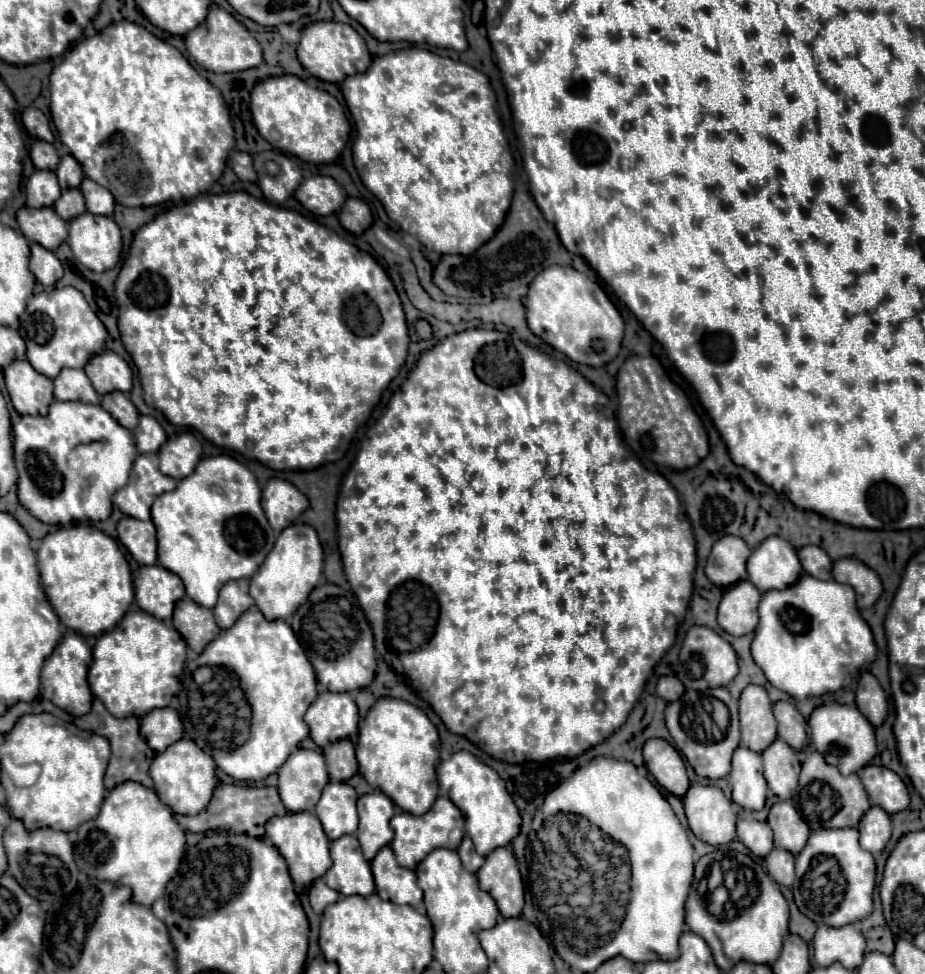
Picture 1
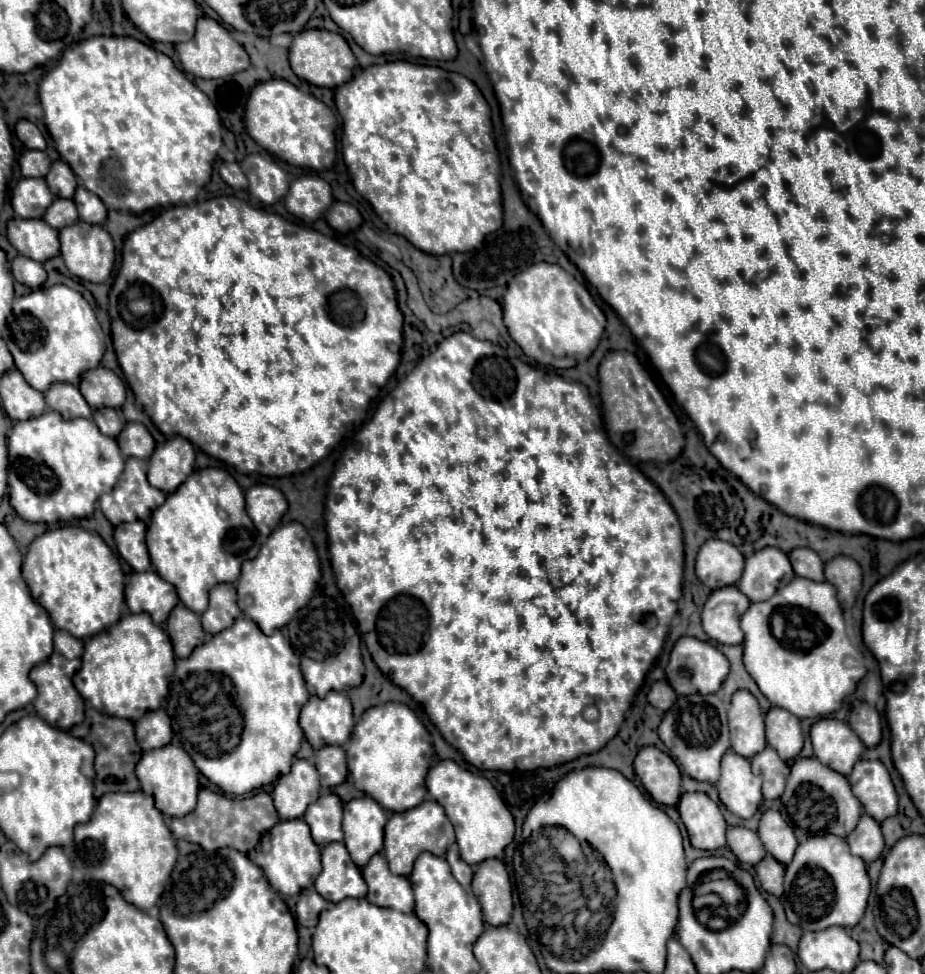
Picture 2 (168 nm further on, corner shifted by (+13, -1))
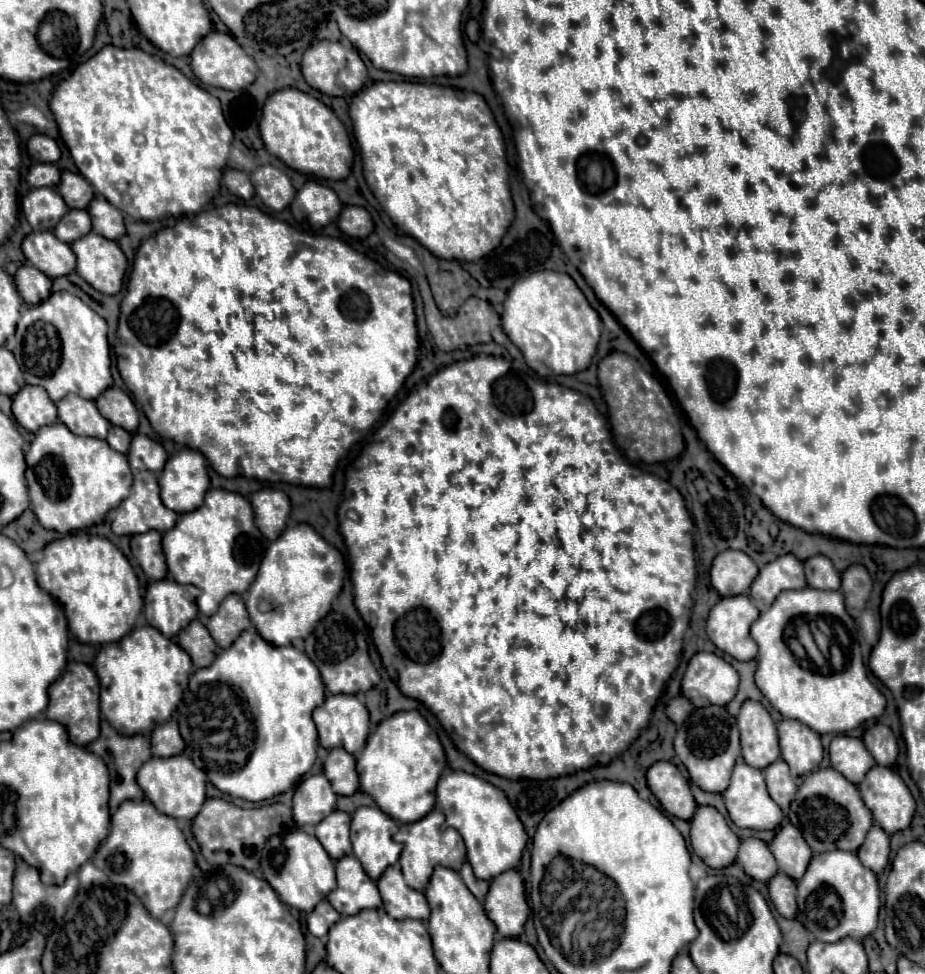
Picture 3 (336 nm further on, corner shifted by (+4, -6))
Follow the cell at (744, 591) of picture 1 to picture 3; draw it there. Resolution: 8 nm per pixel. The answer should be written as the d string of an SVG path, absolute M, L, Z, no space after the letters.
M747 595L723 597L707 617L707 635L711 643L737 661L753 661L757 643L749 635L751 623L759 617L759 609Z

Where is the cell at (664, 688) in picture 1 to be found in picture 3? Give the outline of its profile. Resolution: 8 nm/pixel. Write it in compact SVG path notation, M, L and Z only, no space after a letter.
M675 697L673 701L669 701L665 713L667 713L667 717L669 717L675 725L681 725L681 723L685 723L685 719L689 717L691 709L693 709L693 705L691 705L685 697Z

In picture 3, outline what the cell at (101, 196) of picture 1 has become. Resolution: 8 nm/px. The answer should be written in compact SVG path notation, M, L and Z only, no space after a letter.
M97 195L87 211L93 221L93 231L103 235L105 239L117 241L127 233L123 223L123 213L117 207L113 207L105 197Z

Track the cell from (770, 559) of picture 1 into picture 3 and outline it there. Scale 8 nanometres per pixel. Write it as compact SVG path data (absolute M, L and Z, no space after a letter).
M781 555L781 557L777 557L777 559L771 561L771 563L767 563L767 565L761 569L761 575L753 581L753 587L751 587L751 599L753 599L753 603L755 603L759 609L767 609L767 607L773 605L773 601L777 599L777 595L779 595L781 591L803 589L803 587L807 587L803 563L801 563L795 555Z

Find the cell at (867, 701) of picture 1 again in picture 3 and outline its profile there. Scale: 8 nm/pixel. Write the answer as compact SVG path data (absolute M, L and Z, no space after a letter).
M877 723L871 729L867 729L863 735L863 743L869 749L869 753L873 755L873 759L877 761L877 765L883 765L883 767L895 765L899 749L897 749L895 735L891 733L887 725Z

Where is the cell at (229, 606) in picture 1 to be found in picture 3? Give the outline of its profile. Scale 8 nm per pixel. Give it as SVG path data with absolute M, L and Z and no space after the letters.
M227 595L221 605L219 605L219 611L209 617L209 623L207 623L207 629L209 633L213 635L215 643L221 647L221 649L227 649L239 635L241 631L249 629L251 623L249 623L249 615L245 611L245 603L241 599L241 595Z

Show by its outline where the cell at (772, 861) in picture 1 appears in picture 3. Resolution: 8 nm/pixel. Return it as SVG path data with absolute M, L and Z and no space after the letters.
M777 873L769 881L769 895L775 905L775 909L785 917L785 919L795 919L797 913L797 883L789 879L785 873Z

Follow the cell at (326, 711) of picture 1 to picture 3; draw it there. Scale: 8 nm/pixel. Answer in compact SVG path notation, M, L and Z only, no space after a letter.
M327 695L325 703L313 711L313 721L325 749L345 747L357 753L369 735L369 711L355 695Z

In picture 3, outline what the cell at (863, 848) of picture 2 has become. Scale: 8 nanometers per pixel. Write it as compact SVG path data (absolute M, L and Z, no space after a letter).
M873 825L871 831L867 833L865 843L859 847L857 855L867 869L879 875L889 863L889 835L885 835L881 827Z

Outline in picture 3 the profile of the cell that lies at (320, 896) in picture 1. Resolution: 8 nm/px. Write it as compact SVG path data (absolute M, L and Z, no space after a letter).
M321 901L313 913L307 915L307 927L311 931L311 935L315 937L325 937L329 927L333 923L337 923L341 919L341 915L331 907L329 901Z

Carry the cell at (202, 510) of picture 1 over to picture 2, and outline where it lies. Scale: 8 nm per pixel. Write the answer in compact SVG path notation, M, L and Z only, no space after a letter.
M196 468L172 494L166 496L164 504L152 510L146 530L146 546L152 566L176 588L180 602L192 612L202 614L208 608L210 590L220 582L234 582L240 576L242 564L258 554L262 538L246 514L244 492L238 482L222 468Z

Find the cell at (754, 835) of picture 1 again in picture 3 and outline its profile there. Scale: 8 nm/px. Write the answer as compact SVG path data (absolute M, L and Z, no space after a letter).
M755 837L741 841L737 861L751 879L763 883L769 883L769 879L777 873L777 861L773 859L773 853L761 839Z

